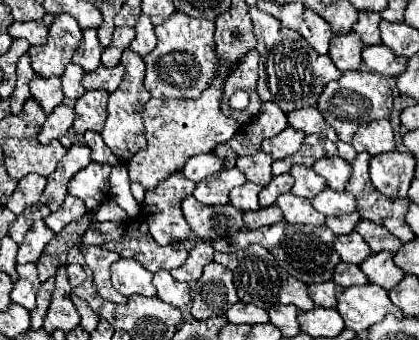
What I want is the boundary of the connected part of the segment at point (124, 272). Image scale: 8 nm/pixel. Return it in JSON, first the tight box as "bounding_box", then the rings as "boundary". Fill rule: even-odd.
{"bounding_box":[111,260,157,298],"boundary":[[[119,260],[111,266],[111,282],[123,296],[141,294],[147,298],[155,298],[157,290],[153,286],[153,272],[145,270],[135,260]]]}

